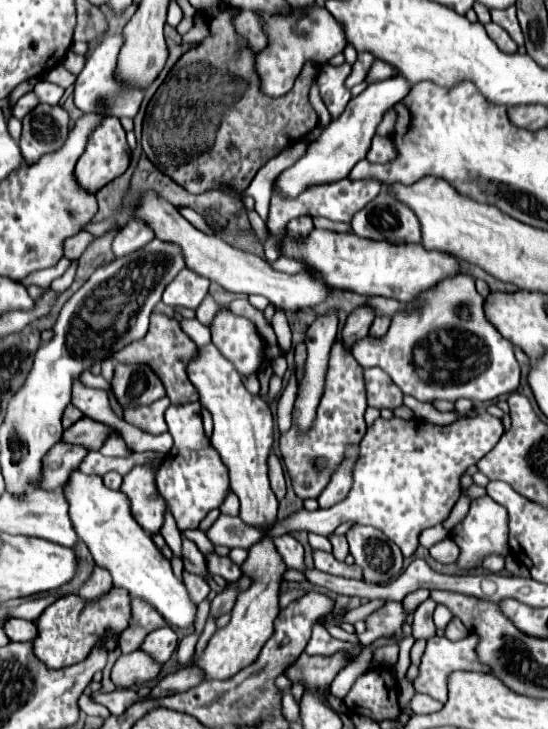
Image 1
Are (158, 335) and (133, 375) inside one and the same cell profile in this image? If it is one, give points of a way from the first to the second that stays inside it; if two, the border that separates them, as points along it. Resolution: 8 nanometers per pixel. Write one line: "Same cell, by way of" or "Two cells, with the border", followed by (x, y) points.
Two cells, with the border (116, 363), (123, 363), (127, 366), (150, 366), (163, 383), (166, 397)

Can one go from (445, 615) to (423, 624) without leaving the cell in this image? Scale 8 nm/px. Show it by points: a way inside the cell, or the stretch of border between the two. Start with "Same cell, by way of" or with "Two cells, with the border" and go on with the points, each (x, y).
Two cells, with the border (437, 631), (433, 620), (433, 613), (438, 605)

